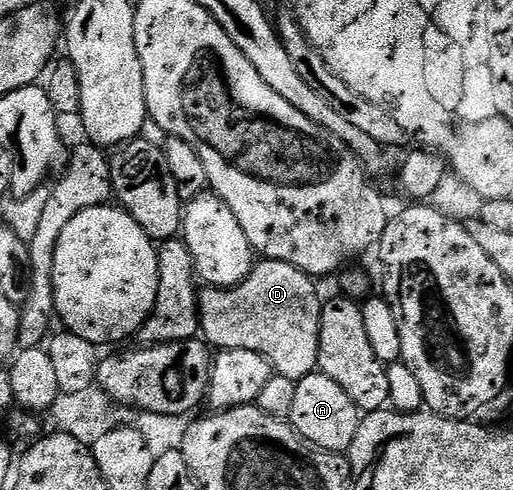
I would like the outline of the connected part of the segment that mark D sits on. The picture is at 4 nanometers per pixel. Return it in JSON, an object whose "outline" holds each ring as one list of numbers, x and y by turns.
{"outline":[[259,260,238,285,230,289,206,287,198,294,200,333,215,350,256,351,270,361,275,374,302,381,318,369,320,319,324,308,315,282,296,267]]}

